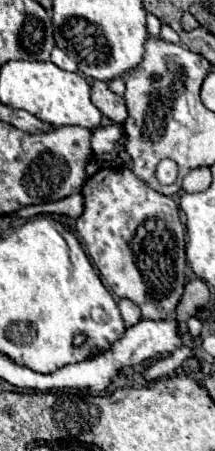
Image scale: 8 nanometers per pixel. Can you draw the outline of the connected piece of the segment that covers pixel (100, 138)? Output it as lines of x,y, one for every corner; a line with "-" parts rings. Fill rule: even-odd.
112,124
108,128
96,128
94,134
92,134
92,150
94,150
94,154
102,156
102,154
112,152
114,144
122,138
122,134
124,134
122,124

